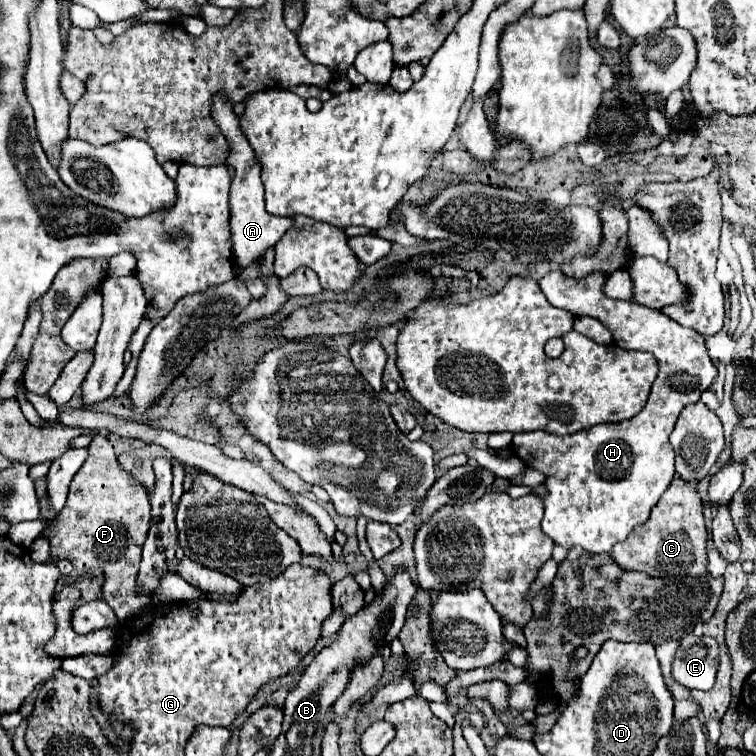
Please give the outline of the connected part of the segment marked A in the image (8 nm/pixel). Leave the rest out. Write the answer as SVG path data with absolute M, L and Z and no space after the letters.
M216 94L214 102L212 102L212 116L218 122L222 134L226 136L232 154L228 158L228 164L232 164L236 168L236 176L232 178L232 190L230 190L230 218L228 218L228 226L230 226L230 242L232 242L232 254L236 258L236 264L246 268L254 262L260 262L262 256L266 254L268 248L274 248L276 242L284 236L284 232L290 226L290 218L280 218L274 214L268 214L264 208L264 186L260 180L260 164L254 156L254 150L250 148L248 140L242 136L240 126L238 126L238 118L232 112L232 104L224 94Z

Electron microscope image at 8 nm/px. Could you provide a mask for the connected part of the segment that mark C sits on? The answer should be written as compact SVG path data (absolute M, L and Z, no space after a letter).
M674 478L670 488L662 494L660 504L654 506L650 520L634 528L622 544L616 544L610 556L622 570L638 570L650 576L668 576L678 572L690 574L690 568L686 570L686 566L706 566L706 540L708 532L698 490Z

